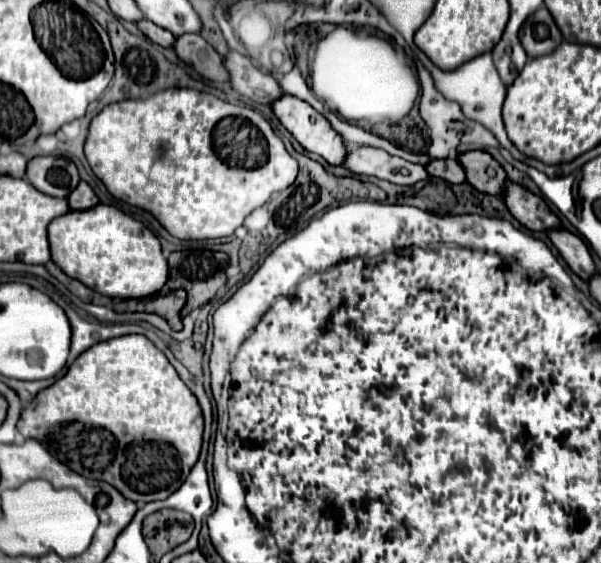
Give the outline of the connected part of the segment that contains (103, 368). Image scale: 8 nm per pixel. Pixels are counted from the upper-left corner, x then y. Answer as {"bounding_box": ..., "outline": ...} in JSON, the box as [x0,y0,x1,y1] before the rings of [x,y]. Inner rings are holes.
{"bounding_box":[17,335,203,503],"outline":[[[123,335],[81,353],[59,381],[39,391],[23,409],[17,429],[25,439],[37,439],[75,473],[107,481],[135,503],[149,503],[175,493],[197,463],[203,415],[167,357],[145,335]],[[73,435],[91,435],[93,441],[89,447],[85,441],[69,447],[65,441]]]}

